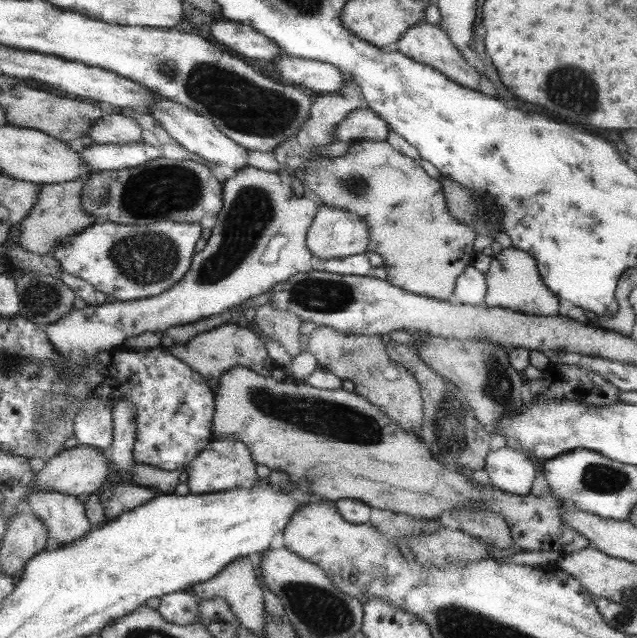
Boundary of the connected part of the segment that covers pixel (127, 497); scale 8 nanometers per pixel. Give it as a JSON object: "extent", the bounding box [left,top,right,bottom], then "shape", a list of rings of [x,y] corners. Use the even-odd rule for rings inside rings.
{"extent":[100,484,158,521],"shape":[[[116,484],[112,488],[104,490],[100,495],[105,513],[109,521],[117,519],[121,514],[134,510],[153,498],[157,498],[158,492],[154,489],[139,485]]]}

